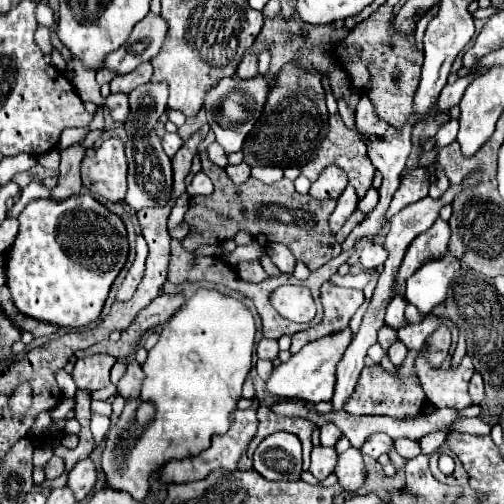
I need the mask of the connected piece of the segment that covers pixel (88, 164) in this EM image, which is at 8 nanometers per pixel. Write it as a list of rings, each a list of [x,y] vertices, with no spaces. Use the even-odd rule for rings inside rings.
[[[107,139],[103,141],[103,147],[97,149],[97,153],[99,151],[100,157],[93,157],[95,160],[85,157],[81,161],[83,186],[89,193],[107,201],[123,201],[127,193],[127,159],[123,145],[119,139]]]

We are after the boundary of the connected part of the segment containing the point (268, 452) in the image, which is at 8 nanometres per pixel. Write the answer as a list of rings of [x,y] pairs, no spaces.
[[[273,433],[253,455],[253,469],[269,481],[297,481],[301,475],[301,441],[297,435]]]

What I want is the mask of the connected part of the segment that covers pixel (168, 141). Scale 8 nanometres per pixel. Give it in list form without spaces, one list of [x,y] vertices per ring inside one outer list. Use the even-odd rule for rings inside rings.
[[[165,133],[165,137],[163,137],[163,149],[165,149],[165,153],[169,157],[173,157],[181,149],[181,145],[183,145],[183,139],[177,133]]]

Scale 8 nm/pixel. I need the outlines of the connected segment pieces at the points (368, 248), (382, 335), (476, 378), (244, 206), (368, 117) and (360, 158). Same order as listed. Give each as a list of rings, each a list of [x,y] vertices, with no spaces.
[[[365,243],[361,247],[361,263],[367,269],[381,269],[383,263],[387,259],[387,249],[383,245],[375,245],[375,243]]]
[[[384,326],[378,333],[378,343],[387,351],[397,339],[397,331],[389,326]]]
[[[473,373],[473,377],[471,377],[471,383],[469,383],[469,395],[471,395],[471,399],[473,399],[475,405],[483,399],[483,379],[481,379],[479,373]]]
[[[201,151],[199,155],[203,163],[203,173],[213,181],[215,191],[209,197],[191,197],[189,211],[185,213],[185,221],[189,223],[191,231],[181,241],[183,249],[195,251],[201,245],[221,245],[233,239],[239,231],[245,231],[253,239],[257,239],[257,243],[261,243],[263,247],[269,243],[287,245],[295,255],[295,259],[305,263],[309,271],[319,269],[323,263],[341,253],[341,245],[329,233],[327,223],[329,215],[335,209],[333,199],[317,201],[309,195],[299,195],[293,187],[293,181],[287,177],[283,177],[273,185],[265,185],[249,177],[245,183],[235,187],[233,181],[227,177],[225,169],[211,163],[205,151]]]
[[[361,95],[359,103],[355,107],[355,113],[357,113],[355,123],[357,123],[357,127],[361,131],[373,133],[377,137],[383,137],[387,133],[389,123],[385,123],[383,119],[379,119],[379,115],[377,115],[377,111],[375,111],[375,107],[373,107],[373,103],[371,103],[371,99],[367,95]]]
[[[331,117],[331,119],[329,119],[329,133],[327,133],[325,139],[321,141],[321,147],[319,147],[315,159],[309,161],[309,163],[305,163],[305,165],[301,167],[301,173],[303,173],[309,181],[315,181],[321,171],[329,166],[329,163],[337,163],[341,169],[347,171],[349,183],[355,187],[355,191],[357,191],[359,197],[363,197],[363,195],[367,193],[367,189],[369,189],[371,183],[373,183],[375,171],[377,171],[377,169],[371,165],[371,161],[369,161],[369,157],[367,157],[367,153],[365,153],[365,143],[363,143],[363,139],[361,139],[357,133],[353,133],[351,129],[347,129],[345,123],[343,123],[339,117]]]

